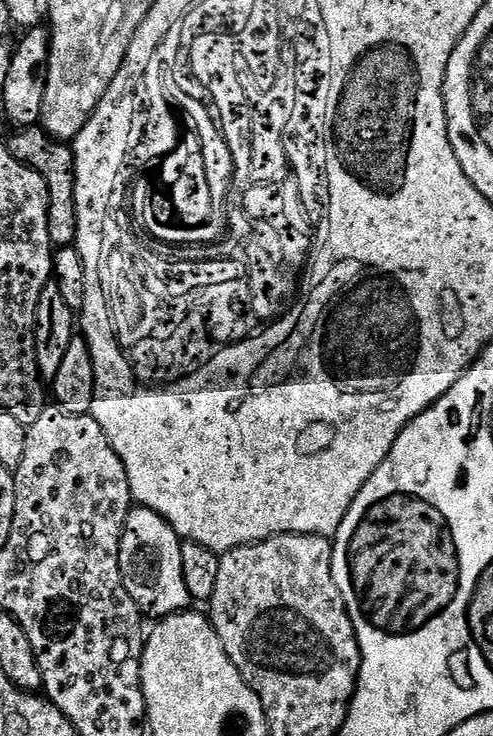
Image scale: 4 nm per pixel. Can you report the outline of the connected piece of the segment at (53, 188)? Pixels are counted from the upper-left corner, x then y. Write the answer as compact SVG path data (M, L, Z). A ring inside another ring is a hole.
M33 126L13 131L13 136L6 140L10 154L18 158L26 166L30 166L42 178L48 187L48 225L50 226L50 238L56 248L70 248L76 243L76 231L78 230L78 214L74 210L74 154L71 147L63 140L56 140L43 127Z

